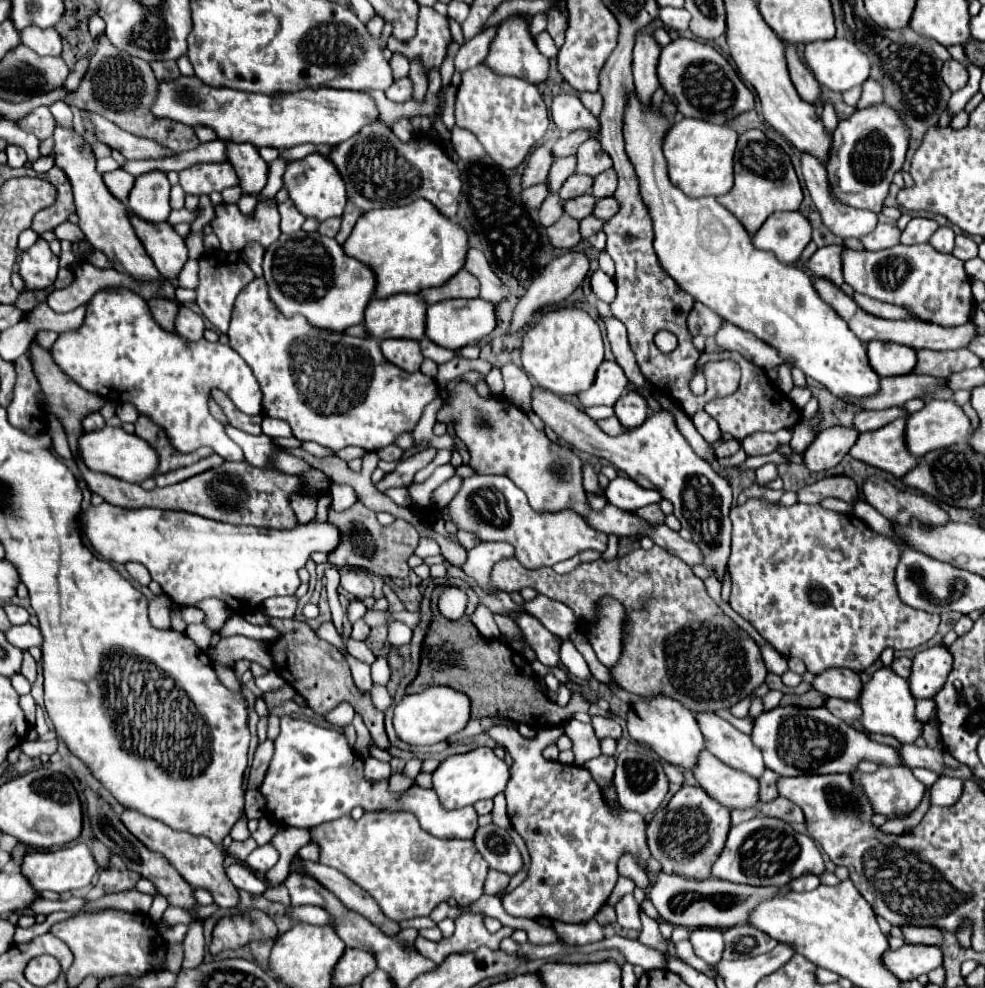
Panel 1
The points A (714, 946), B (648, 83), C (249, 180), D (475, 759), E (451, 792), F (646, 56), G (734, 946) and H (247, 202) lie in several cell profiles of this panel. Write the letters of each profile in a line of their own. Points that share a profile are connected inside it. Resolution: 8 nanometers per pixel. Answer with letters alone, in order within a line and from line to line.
A
B F
C
D E
G
H

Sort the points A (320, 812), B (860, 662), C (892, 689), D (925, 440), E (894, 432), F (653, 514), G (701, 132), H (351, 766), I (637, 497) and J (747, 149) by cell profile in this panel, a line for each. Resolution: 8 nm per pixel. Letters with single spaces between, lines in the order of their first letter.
A H
B
C
D
E
F
G
I
J

